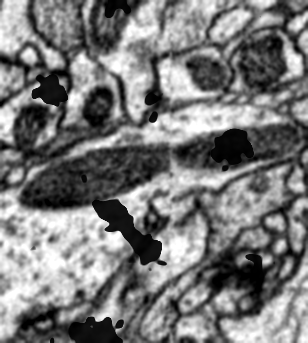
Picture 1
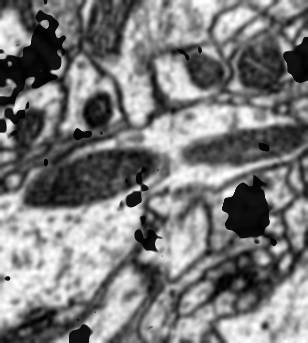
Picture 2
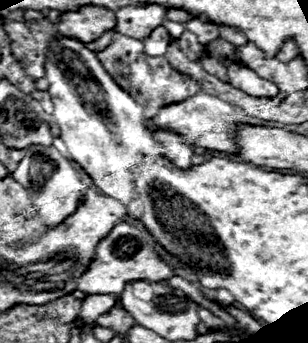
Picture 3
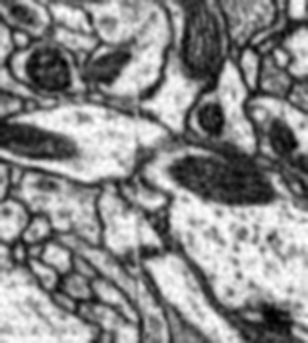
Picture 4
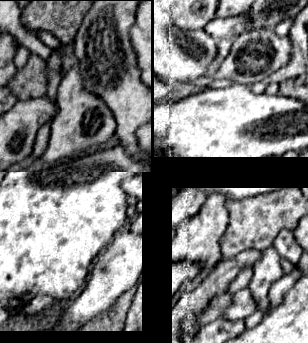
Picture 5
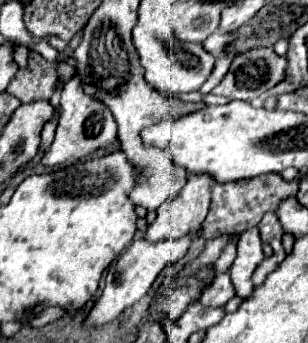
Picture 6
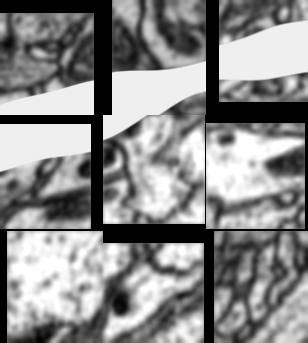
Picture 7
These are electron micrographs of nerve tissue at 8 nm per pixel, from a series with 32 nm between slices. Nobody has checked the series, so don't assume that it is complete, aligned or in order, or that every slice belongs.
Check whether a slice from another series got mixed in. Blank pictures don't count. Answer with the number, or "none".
none

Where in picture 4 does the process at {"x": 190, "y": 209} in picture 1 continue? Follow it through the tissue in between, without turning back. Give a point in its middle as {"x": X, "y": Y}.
{"x": 137, "y": 195}

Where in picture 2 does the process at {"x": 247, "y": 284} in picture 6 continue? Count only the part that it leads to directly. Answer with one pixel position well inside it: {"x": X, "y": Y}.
{"x": 262, "y": 257}

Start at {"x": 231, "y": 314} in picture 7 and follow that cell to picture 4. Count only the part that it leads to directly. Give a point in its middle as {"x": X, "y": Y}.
{"x": 78, "y": 288}

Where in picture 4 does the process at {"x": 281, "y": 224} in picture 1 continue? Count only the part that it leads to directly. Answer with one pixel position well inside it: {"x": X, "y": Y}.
{"x": 39, "y": 229}

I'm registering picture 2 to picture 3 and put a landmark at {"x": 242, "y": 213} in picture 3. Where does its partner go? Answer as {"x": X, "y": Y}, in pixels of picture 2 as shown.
{"x": 80, "y": 235}

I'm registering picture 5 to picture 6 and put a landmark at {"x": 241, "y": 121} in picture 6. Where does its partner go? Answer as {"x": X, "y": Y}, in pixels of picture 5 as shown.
{"x": 240, "y": 106}

